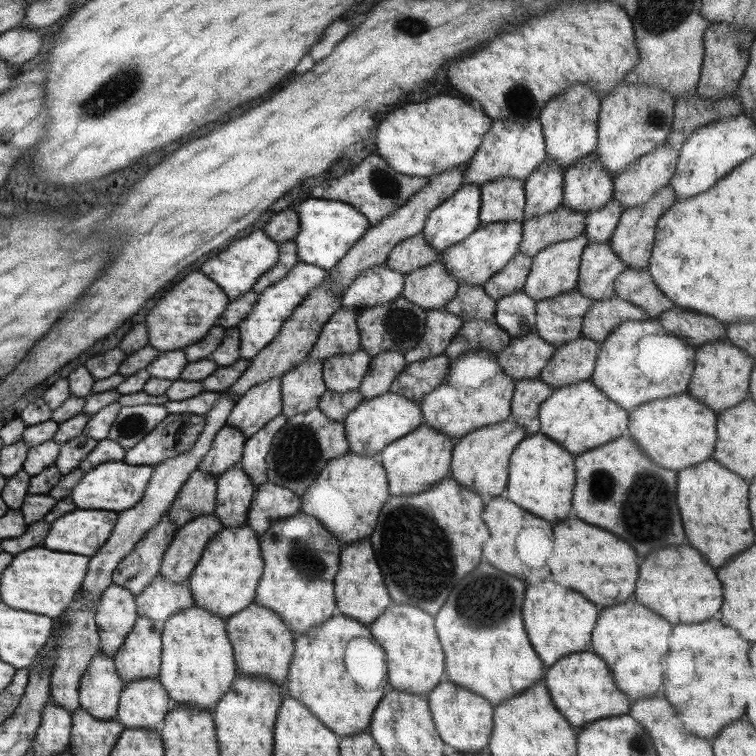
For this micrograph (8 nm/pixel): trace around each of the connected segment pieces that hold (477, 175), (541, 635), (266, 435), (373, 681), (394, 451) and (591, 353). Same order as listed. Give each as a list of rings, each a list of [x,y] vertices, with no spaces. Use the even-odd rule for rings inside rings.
[[[538,119],[517,123],[517,121],[494,120],[489,131],[483,135],[481,144],[477,147],[471,160],[463,170],[463,184],[481,186],[483,183],[511,177],[527,180],[529,173],[539,168],[539,163],[545,158],[545,141],[541,133]]]
[[[541,582],[537,586],[527,586],[521,612],[523,612],[523,626],[527,632],[527,638],[545,668],[555,664],[555,660],[569,652],[591,650],[591,646],[587,644],[589,644],[591,630],[595,626],[597,610],[581,594],[569,588],[557,586],[553,582]]]
[[[281,413],[277,414],[243,443],[239,468],[250,477],[254,486],[266,482],[266,454],[269,452],[273,436],[283,426],[286,419]]]
[[[335,613],[327,621],[309,627],[305,633],[297,636],[293,643],[294,649],[284,693],[307,706],[313,712],[313,716],[328,729],[331,728],[331,732],[338,738],[344,737],[345,734],[363,732],[369,726],[371,715],[383,698],[383,688],[388,683],[384,650],[377,644],[369,652],[359,652],[361,658],[347,658],[347,644],[351,640],[363,638],[367,642],[373,642],[369,632],[365,625],[351,617]],[[349,670],[365,670],[363,676],[367,678],[367,684],[357,684],[351,678]]]
[[[422,422],[413,431],[387,444],[376,456],[386,473],[389,496],[415,495],[439,483],[450,473],[453,439]]]
[[[579,336],[554,349],[551,359],[541,369],[538,378],[545,381],[549,387],[559,387],[589,380],[599,345],[587,337]]]

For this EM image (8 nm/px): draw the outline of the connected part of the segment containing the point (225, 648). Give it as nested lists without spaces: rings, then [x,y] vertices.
[[[193,604],[171,613],[160,629],[161,654],[157,680],[177,704],[211,711],[237,676],[223,619]]]

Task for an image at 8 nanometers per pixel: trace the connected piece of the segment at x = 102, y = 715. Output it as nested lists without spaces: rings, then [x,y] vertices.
[[[99,652],[91,657],[79,681],[79,704],[97,720],[116,718],[123,681],[115,672],[111,657]]]

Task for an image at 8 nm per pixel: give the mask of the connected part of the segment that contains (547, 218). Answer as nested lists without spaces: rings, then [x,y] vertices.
[[[561,204],[554,211],[524,218],[518,252],[533,258],[535,253],[551,244],[581,235],[584,218],[585,214]]]

